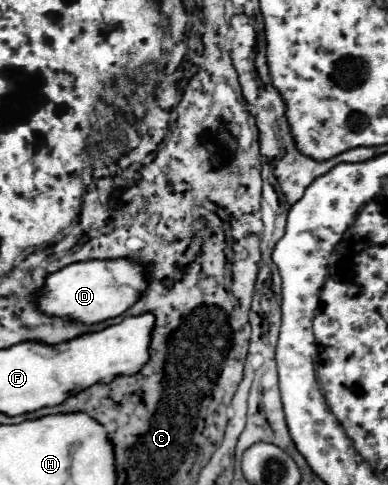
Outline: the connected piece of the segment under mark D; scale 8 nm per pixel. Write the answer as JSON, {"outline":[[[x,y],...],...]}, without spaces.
{"outline":[[[87,260],[69,264],[53,274],[47,274],[39,294],[35,296],[37,310],[49,318],[77,320],[81,324],[99,324],[121,316],[145,290],[145,268],[131,260]]]}

